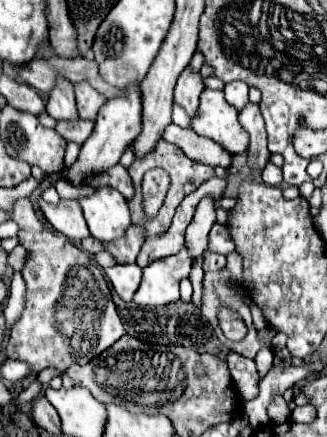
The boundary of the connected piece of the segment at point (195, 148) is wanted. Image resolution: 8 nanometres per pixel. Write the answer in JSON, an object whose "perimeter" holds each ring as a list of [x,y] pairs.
{"perimeter":[[[170,123],[162,131],[162,139],[178,145],[192,161],[212,165],[212,167],[220,165],[224,169],[232,163],[232,155],[228,155],[228,151],[224,151],[218,143],[212,143],[212,139],[204,139],[194,131],[186,131],[174,123]]]}

